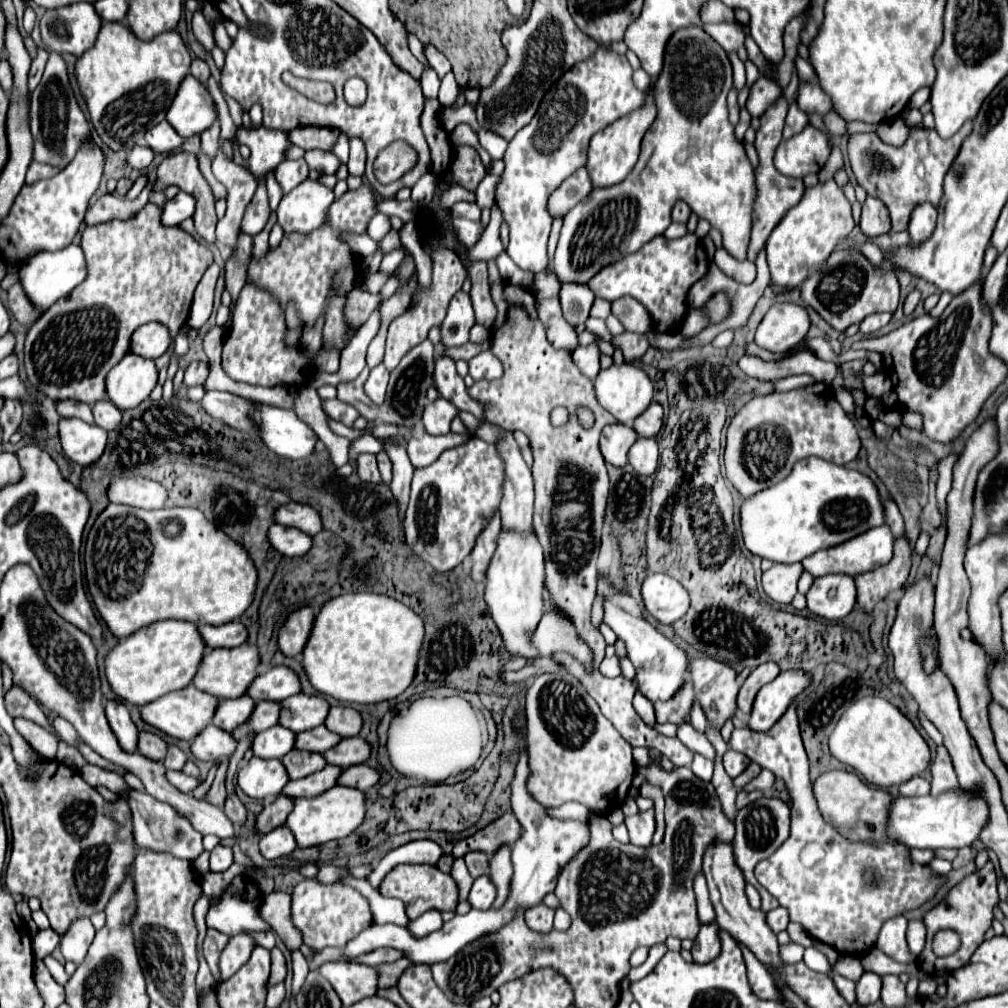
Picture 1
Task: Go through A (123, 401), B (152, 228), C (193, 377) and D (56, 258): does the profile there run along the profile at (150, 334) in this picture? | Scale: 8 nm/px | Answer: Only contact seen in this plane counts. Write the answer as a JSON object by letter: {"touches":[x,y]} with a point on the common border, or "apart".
{"A":{"touches":[142,355]},"B":{"touches":[149,322]},"C":"apart","D":"apart"}

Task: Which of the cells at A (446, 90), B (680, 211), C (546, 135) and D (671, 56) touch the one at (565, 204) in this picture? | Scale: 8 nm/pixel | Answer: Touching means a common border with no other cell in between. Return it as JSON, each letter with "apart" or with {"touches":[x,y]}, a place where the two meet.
{"A":"apart","B":"apart","C":{"touches":[554,190]},"D":{"touches":[577,204]}}

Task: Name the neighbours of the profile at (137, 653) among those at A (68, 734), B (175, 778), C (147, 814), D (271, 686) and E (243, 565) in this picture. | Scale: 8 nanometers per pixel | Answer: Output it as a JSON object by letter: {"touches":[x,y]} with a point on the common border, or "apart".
{"A":"apart","B":"apart","C":"apart","D":"apart","E":{"touches":[159,620]}}

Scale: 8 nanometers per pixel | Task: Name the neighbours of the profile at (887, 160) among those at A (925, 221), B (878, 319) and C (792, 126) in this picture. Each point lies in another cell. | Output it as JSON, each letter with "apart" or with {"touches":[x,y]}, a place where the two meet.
{"A":{"touches":[917,206]},"B":"apart","C":"apart"}

